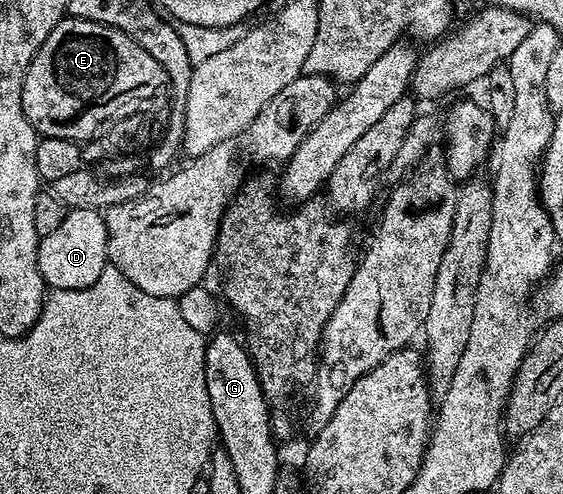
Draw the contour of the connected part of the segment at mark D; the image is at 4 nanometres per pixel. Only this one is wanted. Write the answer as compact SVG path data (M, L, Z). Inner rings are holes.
M70 208L61 226L40 238L37 265L44 284L52 290L83 289L93 285L109 265L104 212L99 209Z

